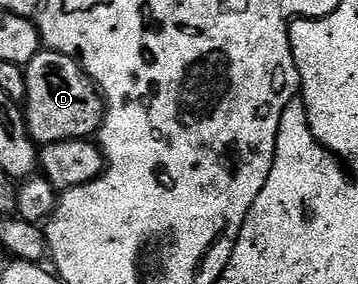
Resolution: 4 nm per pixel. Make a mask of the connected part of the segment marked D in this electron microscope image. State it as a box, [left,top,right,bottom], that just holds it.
[23,50,107,145]

